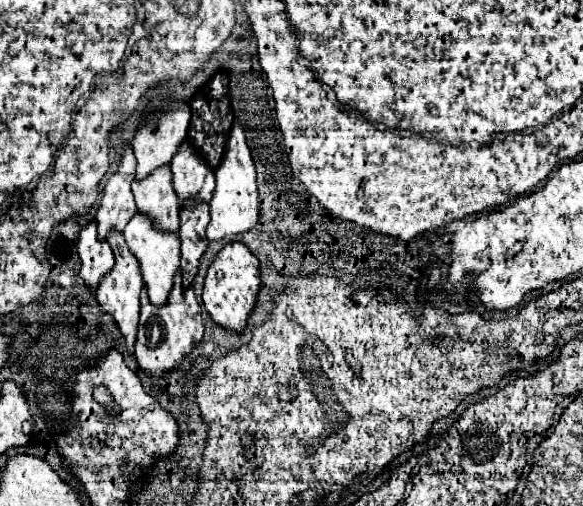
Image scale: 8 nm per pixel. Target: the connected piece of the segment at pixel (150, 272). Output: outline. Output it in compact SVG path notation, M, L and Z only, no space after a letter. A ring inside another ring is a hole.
M133 214L133 218L123 230L123 236L127 240L129 250L137 256L141 264L141 274L149 292L149 300L157 306L165 304L173 286L173 274L177 272L181 258L179 234L161 234L161 230L153 230L153 226L149 226L149 218L143 218L143 214Z

